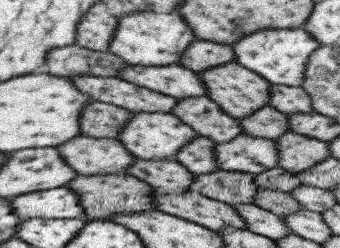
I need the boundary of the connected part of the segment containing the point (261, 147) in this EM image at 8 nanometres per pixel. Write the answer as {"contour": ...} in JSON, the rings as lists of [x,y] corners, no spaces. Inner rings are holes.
{"contour":[[[243,132],[228,142],[214,144],[214,160],[223,171],[260,174],[277,167],[276,144]]]}

